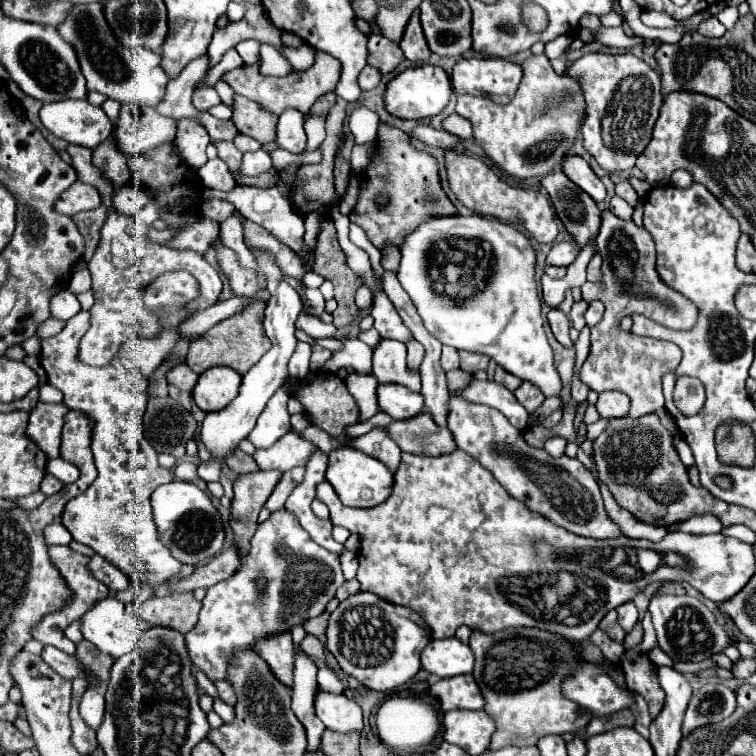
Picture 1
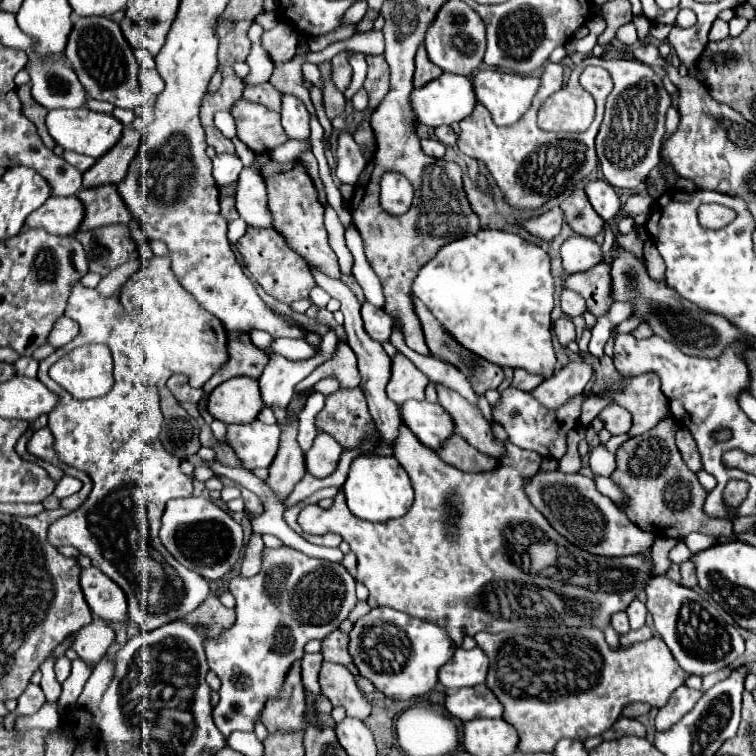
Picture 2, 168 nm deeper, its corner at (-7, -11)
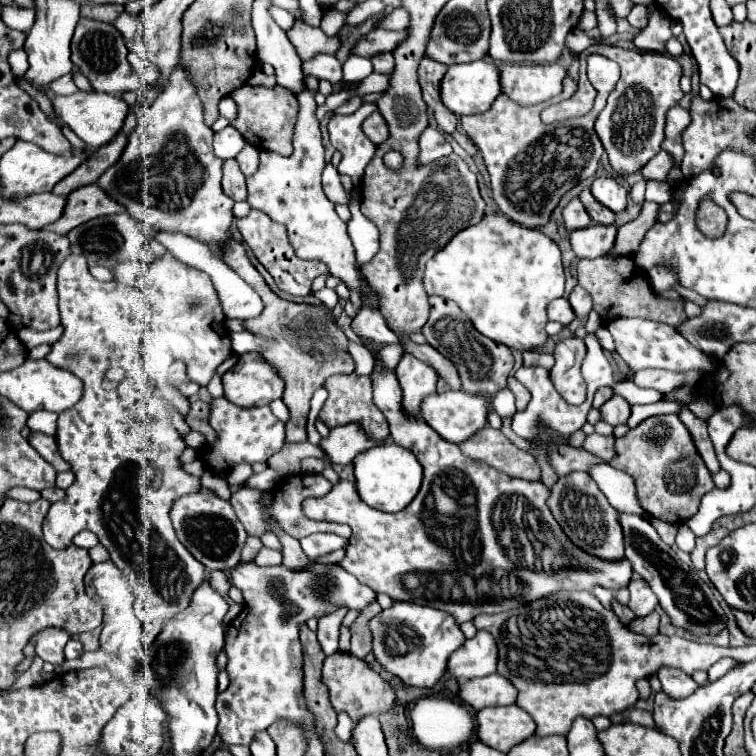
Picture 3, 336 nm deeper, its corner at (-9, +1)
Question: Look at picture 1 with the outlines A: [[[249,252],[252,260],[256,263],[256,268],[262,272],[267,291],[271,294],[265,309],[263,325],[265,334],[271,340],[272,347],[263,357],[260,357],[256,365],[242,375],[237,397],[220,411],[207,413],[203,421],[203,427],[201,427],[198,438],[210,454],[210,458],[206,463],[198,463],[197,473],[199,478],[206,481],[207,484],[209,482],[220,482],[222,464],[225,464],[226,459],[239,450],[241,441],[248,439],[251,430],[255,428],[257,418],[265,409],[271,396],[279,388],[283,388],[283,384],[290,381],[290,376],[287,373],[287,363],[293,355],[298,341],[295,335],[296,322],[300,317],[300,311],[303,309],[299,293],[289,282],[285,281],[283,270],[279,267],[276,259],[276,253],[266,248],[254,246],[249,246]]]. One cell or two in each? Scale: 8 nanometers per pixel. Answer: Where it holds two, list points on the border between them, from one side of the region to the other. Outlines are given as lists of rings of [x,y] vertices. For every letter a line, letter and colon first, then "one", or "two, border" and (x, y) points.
A: one

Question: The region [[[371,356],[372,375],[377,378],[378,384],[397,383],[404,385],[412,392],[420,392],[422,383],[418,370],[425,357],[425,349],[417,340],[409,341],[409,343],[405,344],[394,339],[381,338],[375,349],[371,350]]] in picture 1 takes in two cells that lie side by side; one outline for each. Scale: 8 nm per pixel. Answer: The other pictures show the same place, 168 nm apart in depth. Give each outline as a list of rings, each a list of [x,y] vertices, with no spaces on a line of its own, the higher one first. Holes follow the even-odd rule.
[[[381,338],[375,349],[371,350],[372,375],[380,383],[397,383],[412,392],[419,393],[422,387],[418,371],[409,370],[405,343],[388,338]]]
[[[417,340],[409,341],[406,346],[408,350],[407,367],[409,370],[418,371],[425,357],[425,349]]]

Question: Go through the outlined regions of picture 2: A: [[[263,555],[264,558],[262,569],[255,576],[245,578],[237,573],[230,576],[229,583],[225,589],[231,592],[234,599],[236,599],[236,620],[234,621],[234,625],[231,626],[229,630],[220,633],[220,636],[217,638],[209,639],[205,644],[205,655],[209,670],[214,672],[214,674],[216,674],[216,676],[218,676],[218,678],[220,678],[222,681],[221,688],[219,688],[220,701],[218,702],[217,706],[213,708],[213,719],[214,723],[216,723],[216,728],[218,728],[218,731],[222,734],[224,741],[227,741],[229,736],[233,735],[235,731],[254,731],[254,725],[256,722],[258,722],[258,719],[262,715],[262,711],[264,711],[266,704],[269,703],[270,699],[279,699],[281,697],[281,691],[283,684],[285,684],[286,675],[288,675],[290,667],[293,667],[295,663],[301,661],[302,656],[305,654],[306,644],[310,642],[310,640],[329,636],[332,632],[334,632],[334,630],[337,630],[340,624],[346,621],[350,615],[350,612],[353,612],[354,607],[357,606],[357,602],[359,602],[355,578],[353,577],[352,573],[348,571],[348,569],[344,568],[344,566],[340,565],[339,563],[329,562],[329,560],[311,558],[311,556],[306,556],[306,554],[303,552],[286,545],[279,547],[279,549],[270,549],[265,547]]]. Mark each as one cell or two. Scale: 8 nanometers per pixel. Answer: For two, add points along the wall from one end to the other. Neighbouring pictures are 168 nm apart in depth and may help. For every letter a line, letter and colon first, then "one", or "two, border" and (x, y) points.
A: one

